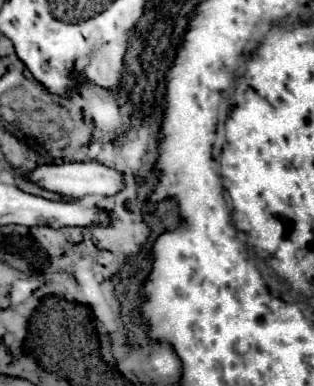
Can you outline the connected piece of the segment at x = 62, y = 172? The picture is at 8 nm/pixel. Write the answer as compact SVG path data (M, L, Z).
M77 162L77 164L49 164L33 170L31 180L41 188L59 192L73 200L83 196L115 196L123 190L125 176L113 168L97 162Z

